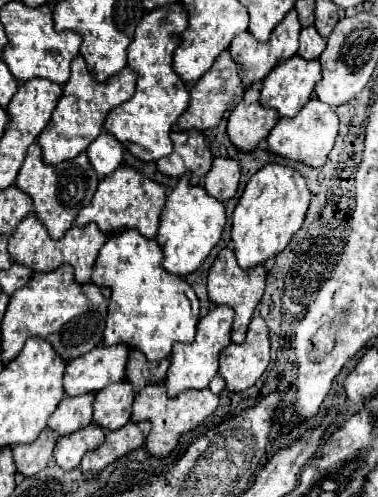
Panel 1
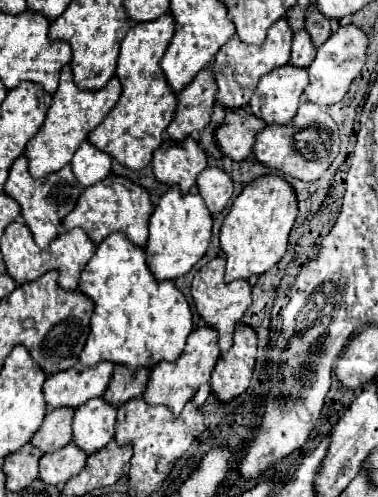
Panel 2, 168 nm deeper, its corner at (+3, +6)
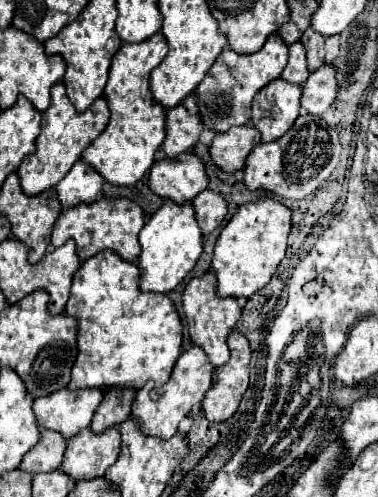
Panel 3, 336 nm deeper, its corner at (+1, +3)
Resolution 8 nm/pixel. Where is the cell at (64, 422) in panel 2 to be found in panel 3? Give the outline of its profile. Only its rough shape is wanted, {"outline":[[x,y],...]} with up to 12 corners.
{"outline":[[44,429],[40,441],[22,459],[30,473],[60,467],[66,439]]}

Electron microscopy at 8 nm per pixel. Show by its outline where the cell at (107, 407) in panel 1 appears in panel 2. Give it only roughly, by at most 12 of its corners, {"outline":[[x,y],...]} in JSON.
{"outline":[[92,398],[74,412],[72,444],[88,456],[114,438],[116,410]]}

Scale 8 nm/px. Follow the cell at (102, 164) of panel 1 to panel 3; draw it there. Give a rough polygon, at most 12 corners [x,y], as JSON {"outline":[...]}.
{"outline":[[78,159],[56,185],[62,207],[96,201],[104,185]]}

